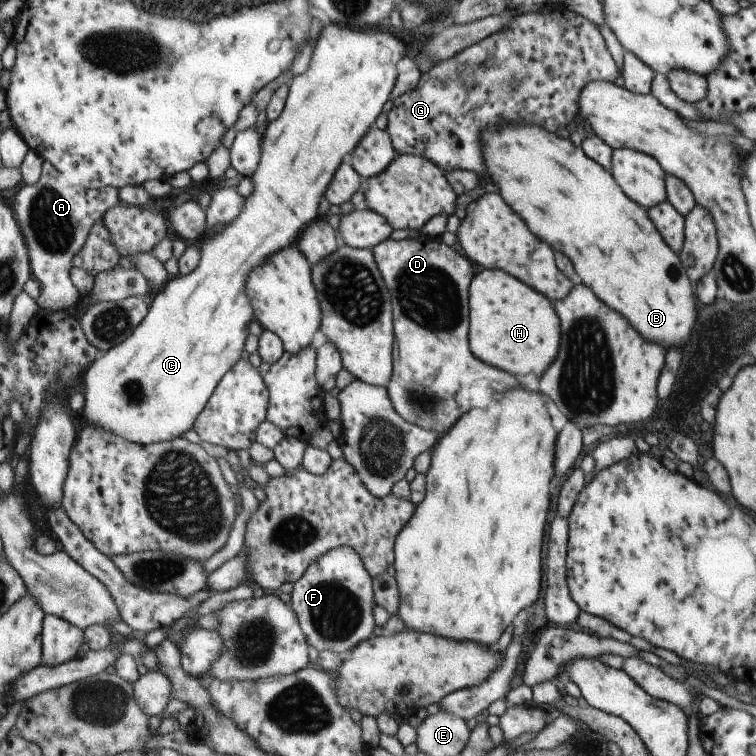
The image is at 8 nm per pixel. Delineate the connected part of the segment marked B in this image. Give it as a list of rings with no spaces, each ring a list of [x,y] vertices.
[[[507,126],[505,130],[487,130],[485,134],[482,131],[482,136],[483,160],[487,158],[489,176],[501,198],[519,214],[527,228],[553,250],[563,252],[581,282],[589,286],[605,306],[623,314],[643,340],[661,344],[665,350],[683,348],[697,316],[689,278],[683,266],[679,266],[677,254],[657,234],[647,212],[623,196],[609,171],[605,172],[599,164],[589,160],[568,138],[565,140],[565,134],[555,136],[535,126]]]

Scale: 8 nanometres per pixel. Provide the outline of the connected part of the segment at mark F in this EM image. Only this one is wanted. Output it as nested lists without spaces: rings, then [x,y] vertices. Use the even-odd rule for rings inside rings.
[[[340,545],[315,560],[293,584],[290,596],[289,606],[298,619],[305,643],[318,652],[327,650],[334,654],[343,654],[343,652],[350,651],[360,641],[365,641],[373,636],[373,628],[376,625],[372,616],[372,609],[375,605],[372,594],[372,578],[365,571],[355,550],[350,547]]]

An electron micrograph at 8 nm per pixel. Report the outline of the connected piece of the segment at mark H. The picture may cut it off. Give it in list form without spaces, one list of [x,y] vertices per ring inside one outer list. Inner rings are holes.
[[[484,269],[473,276],[468,289],[468,346],[475,358],[495,368],[507,370],[513,376],[541,376],[557,354],[559,334],[559,320],[545,296],[541,296],[539,292],[531,290],[529,286],[500,269]]]

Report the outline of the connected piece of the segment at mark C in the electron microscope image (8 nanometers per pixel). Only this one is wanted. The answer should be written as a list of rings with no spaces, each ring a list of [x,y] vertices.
[[[325,26],[321,30],[321,34],[317,32],[317,40],[315,40],[315,34],[313,36],[315,46],[313,46],[313,54],[311,54],[311,62],[309,62],[309,68],[295,76],[289,84],[289,92],[287,92],[287,98],[285,98],[285,106],[279,114],[279,118],[275,118],[271,124],[267,124],[263,127],[263,138],[261,138],[261,156],[259,156],[259,164],[255,168],[255,172],[251,174],[249,180],[251,180],[251,198],[247,196],[244,198],[243,206],[239,210],[234,220],[231,220],[223,228],[218,229],[214,233],[209,234],[209,239],[203,242],[203,246],[200,248],[199,261],[197,267],[189,274],[179,275],[177,278],[170,277],[170,280],[159,290],[154,296],[148,306],[147,315],[139,322],[139,325],[133,334],[121,342],[119,346],[113,346],[107,351],[100,353],[93,363],[89,364],[85,374],[83,374],[83,396],[84,396],[84,408],[83,410],[83,424],[90,423],[95,426],[96,429],[103,429],[105,433],[112,433],[116,436],[122,437],[131,443],[139,445],[147,445],[151,443],[157,443],[160,441],[171,441],[176,437],[182,437],[182,435],[192,428],[193,422],[197,417],[197,414],[201,412],[203,406],[207,403],[209,396],[215,390],[217,382],[223,377],[223,374],[227,373],[233,367],[233,364],[240,359],[240,353],[244,350],[245,338],[249,335],[248,326],[254,319],[253,310],[249,298],[246,296],[244,285],[248,275],[260,265],[266,262],[274,253],[279,253],[279,250],[284,250],[289,246],[295,245],[295,242],[299,239],[299,232],[313,220],[317,220],[320,217],[317,206],[319,206],[319,200],[323,198],[323,192],[327,188],[327,184],[331,182],[331,176],[333,172],[337,170],[339,166],[339,160],[351,152],[351,148],[358,144],[360,138],[373,126],[377,116],[381,113],[384,102],[389,98],[390,91],[394,85],[396,79],[395,63],[402,58],[403,46],[400,42],[399,35],[393,34],[387,27],[372,29],[369,31],[357,31],[345,28],[339,28],[339,26]]]

